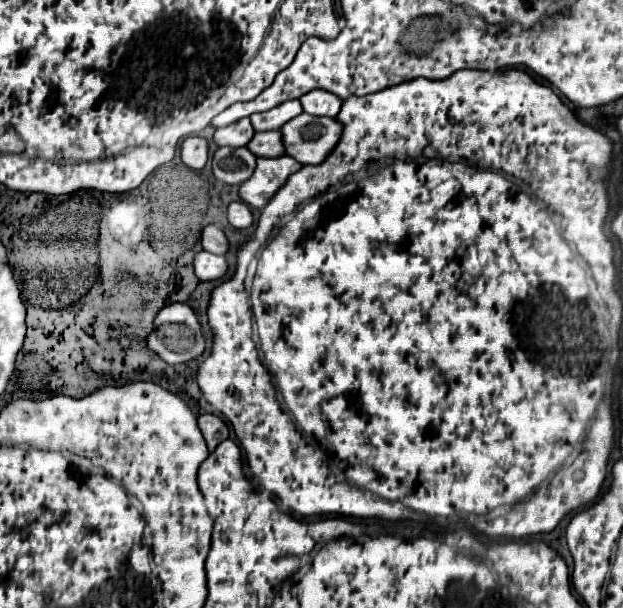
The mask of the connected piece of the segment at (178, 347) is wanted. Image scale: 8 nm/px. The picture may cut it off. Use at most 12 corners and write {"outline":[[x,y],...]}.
{"outline":[[191,306],[159,310],[147,346],[171,366],[201,356]]}

